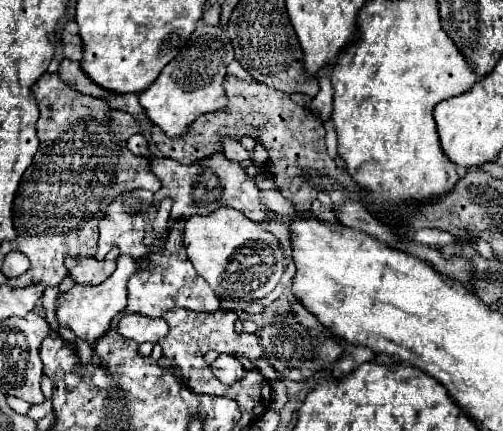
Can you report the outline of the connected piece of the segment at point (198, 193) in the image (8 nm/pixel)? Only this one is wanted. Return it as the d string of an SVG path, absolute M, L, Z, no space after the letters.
M132 135L128 139L128 149L136 155L146 157L152 165L152 171L162 179L162 189L154 195L154 203L158 207L160 201L172 199L174 201L172 213L170 213L172 219L188 219L192 215L212 213L214 209L220 209L220 207L232 207L242 211L248 219L264 221L266 209L260 205L260 189L256 181L248 179L246 169L240 167L238 163L230 163L222 153L216 153L204 159L206 163L192 163L192 165L182 165L174 159L154 159L150 157L148 143L142 135Z

